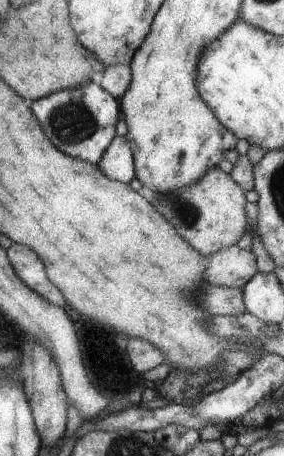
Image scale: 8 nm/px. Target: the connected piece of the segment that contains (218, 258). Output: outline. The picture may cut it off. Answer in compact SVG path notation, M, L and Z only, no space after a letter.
M236 244L215 252L204 274L208 284L241 289L257 272L252 251L240 249Z

